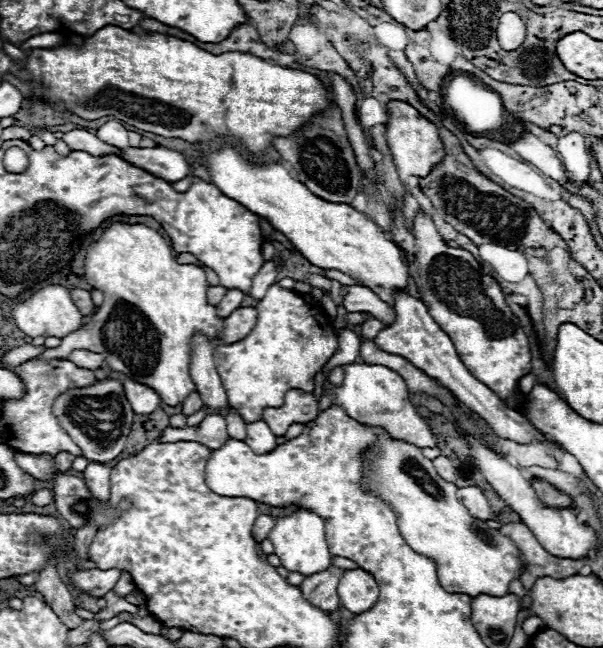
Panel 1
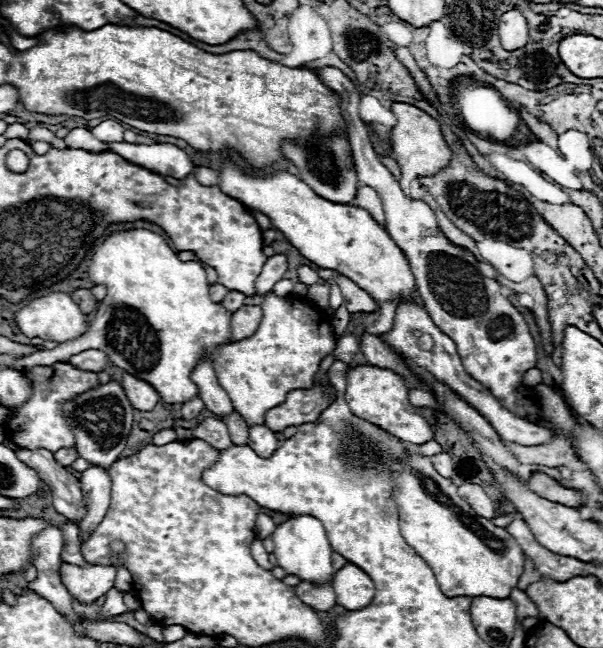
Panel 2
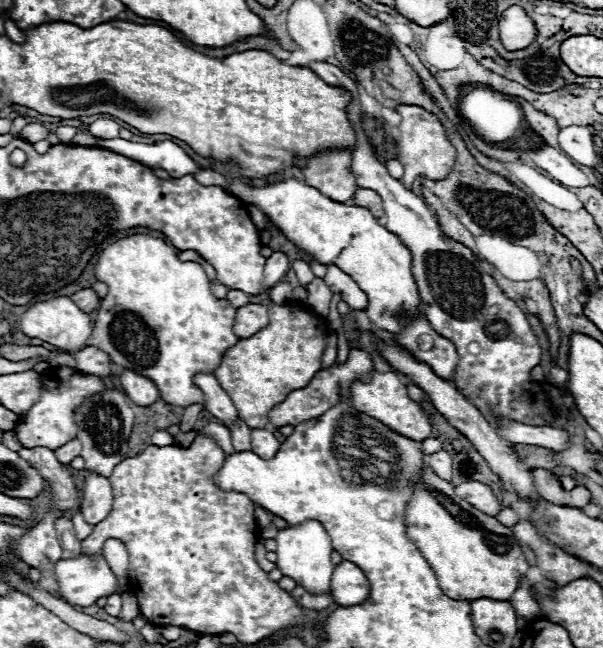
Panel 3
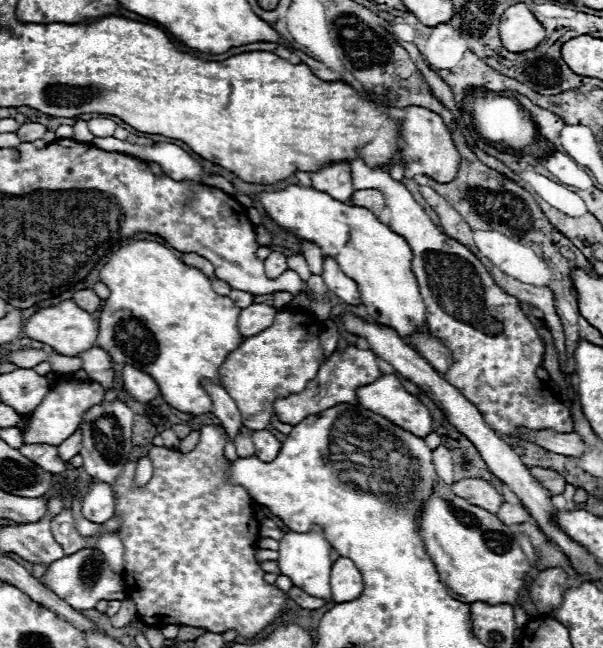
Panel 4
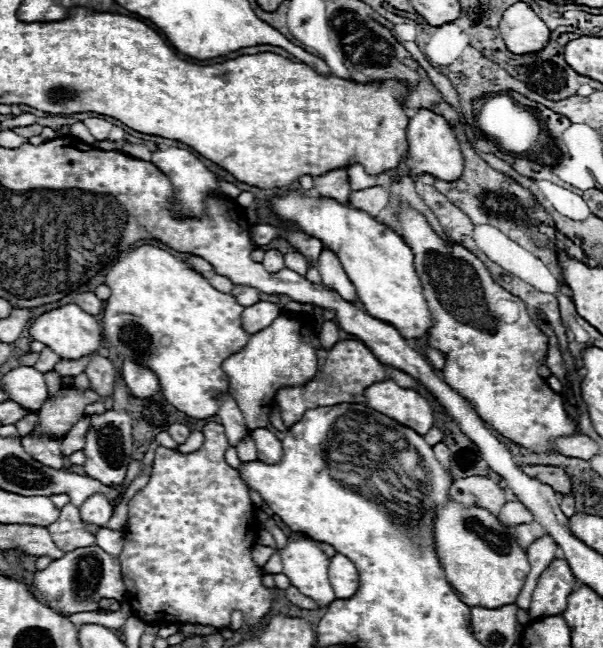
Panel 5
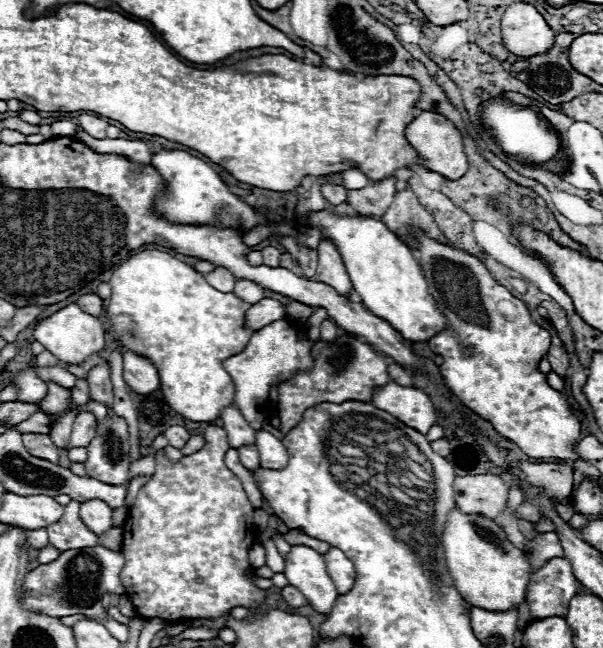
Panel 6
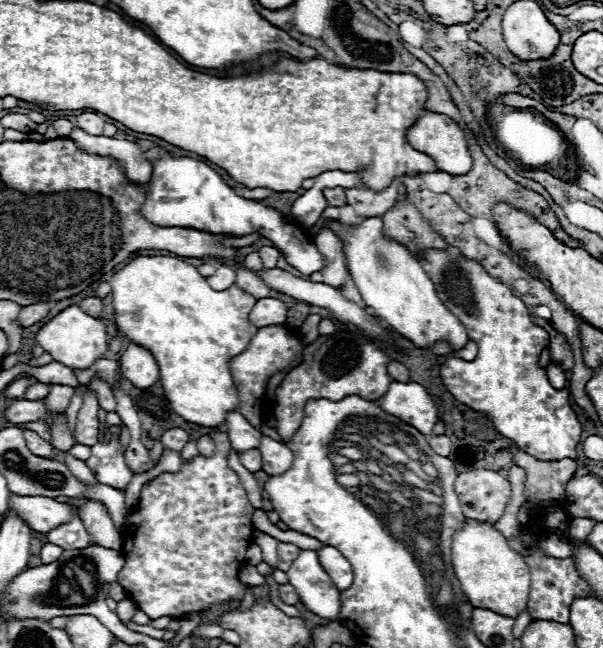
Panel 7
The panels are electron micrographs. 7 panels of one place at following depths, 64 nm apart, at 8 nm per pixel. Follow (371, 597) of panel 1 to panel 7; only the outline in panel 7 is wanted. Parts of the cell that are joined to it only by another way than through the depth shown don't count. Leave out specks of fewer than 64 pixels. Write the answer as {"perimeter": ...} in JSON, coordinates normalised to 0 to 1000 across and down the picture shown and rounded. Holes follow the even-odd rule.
{"perimeter":[[[537,843],[534,849],[527,849],[527,861],[537,873],[537,880],[544,880],[547,892],[554,895],[554,901],[561,904],[561,910],[574,910],[577,904],[584,904],[584,873],[580,867],[551,843]]]}

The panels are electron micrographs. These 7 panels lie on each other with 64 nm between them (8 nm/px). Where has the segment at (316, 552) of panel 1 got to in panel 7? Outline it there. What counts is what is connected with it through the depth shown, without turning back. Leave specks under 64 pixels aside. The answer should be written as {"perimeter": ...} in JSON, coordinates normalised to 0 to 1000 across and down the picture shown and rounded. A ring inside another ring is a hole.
{"perimeter":[[[498,849],[474,886],[478,886],[478,901],[484,901],[491,907],[494,920],[501,923],[501,932],[511,941],[517,941],[521,948],[544,954],[544,957],[557,954],[557,948],[564,944],[564,910],[554,904],[551,892],[534,877],[524,849]]]}

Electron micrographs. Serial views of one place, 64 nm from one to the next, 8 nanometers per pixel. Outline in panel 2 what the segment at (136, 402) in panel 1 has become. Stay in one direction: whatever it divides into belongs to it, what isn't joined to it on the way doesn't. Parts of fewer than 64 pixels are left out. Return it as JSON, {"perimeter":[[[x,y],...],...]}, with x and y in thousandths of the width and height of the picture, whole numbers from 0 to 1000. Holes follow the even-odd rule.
{"perimeter":[[[206,577],[202,583],[202,596],[206,596],[206,605],[212,611],[212,617],[219,620],[219,627],[226,633],[235,633],[235,636],[245,636],[252,633],[262,620],[265,620],[265,611],[262,605],[239,586],[229,586],[216,577]]]}

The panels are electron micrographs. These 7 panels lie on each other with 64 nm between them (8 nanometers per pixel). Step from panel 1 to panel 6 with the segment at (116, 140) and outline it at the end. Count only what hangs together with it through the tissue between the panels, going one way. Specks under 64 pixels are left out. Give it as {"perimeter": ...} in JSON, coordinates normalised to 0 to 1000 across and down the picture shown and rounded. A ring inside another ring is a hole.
{"perimeter":[[[136,176],[136,179],[129,182],[129,191],[133,191],[146,207],[176,207],[176,198],[179,198],[179,188],[172,188],[169,182],[149,179],[149,176]]]}

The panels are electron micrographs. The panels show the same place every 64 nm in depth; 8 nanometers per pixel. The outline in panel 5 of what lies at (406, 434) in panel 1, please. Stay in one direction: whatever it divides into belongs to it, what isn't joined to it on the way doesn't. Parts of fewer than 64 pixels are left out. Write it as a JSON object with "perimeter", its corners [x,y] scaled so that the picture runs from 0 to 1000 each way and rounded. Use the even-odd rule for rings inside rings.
{"perimeter":[[[650,583],[610,596],[604,602],[604,614],[607,627],[647,642],[673,660],[690,664],[697,673],[710,670],[720,654],[720,639],[710,617],[687,602],[663,599]]]}

